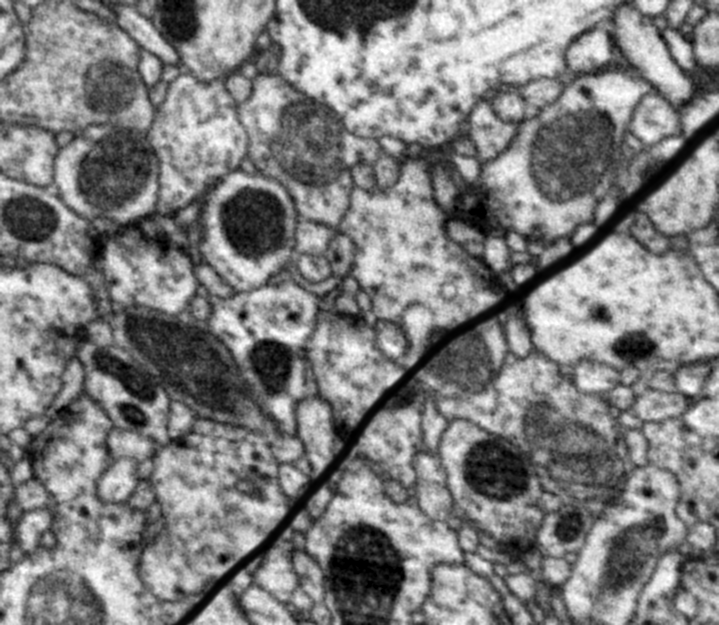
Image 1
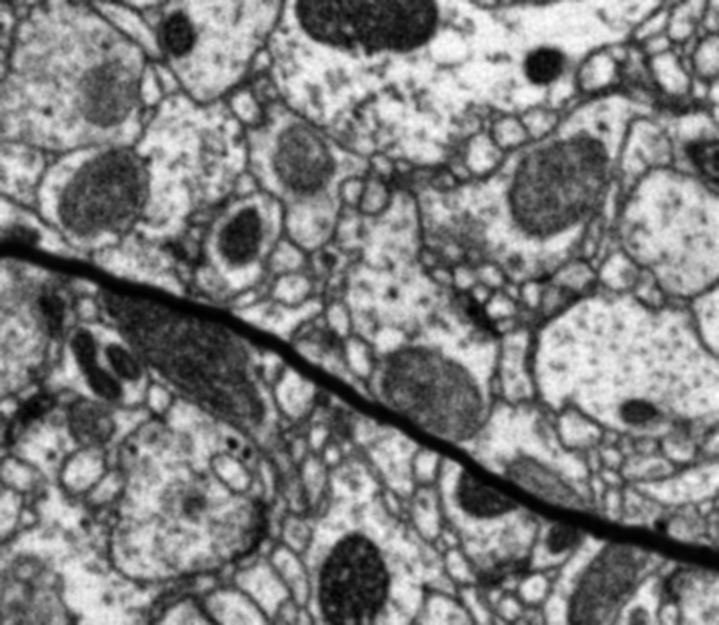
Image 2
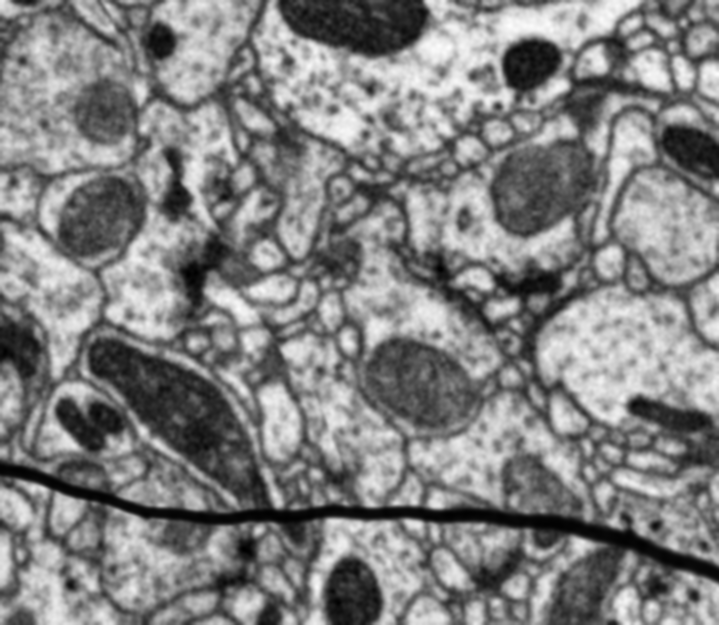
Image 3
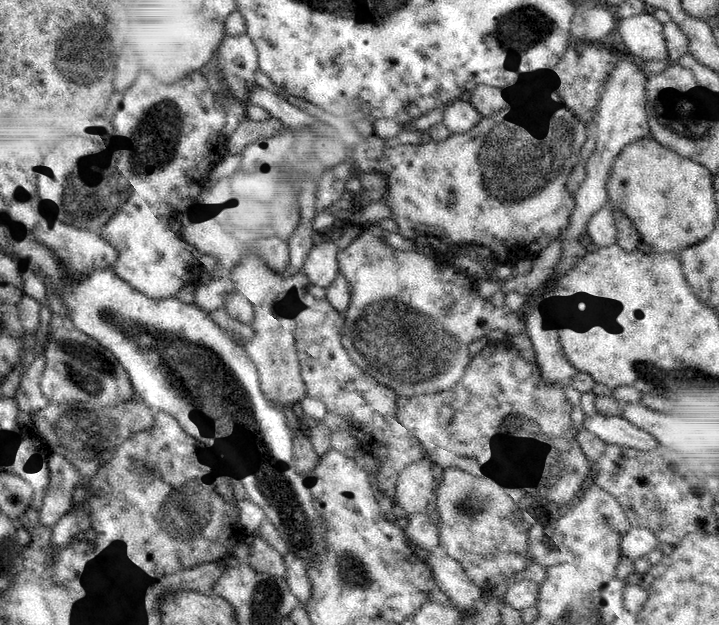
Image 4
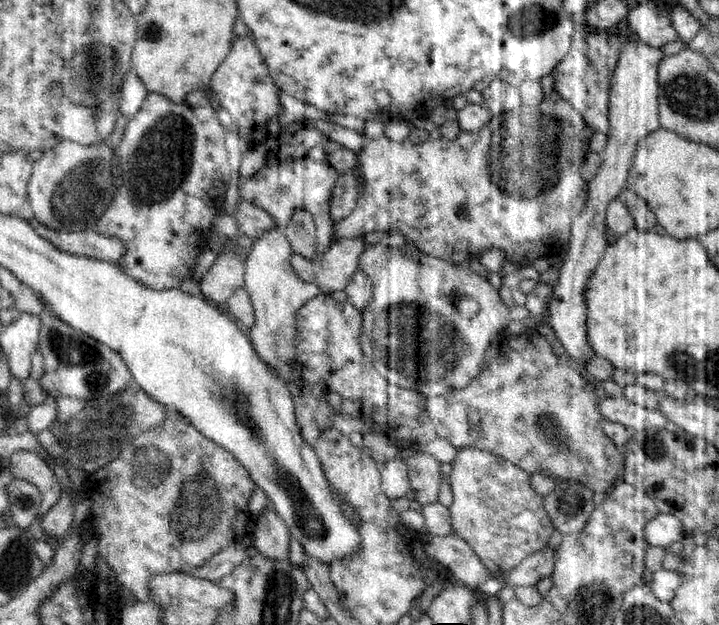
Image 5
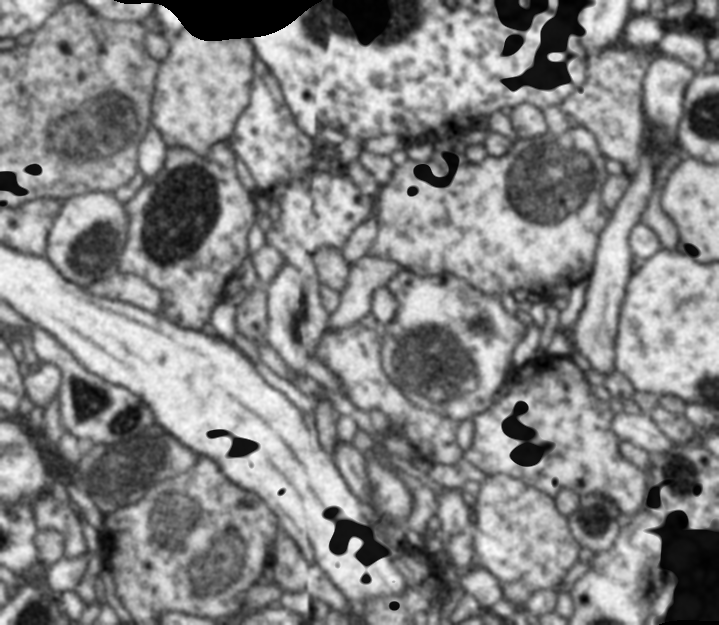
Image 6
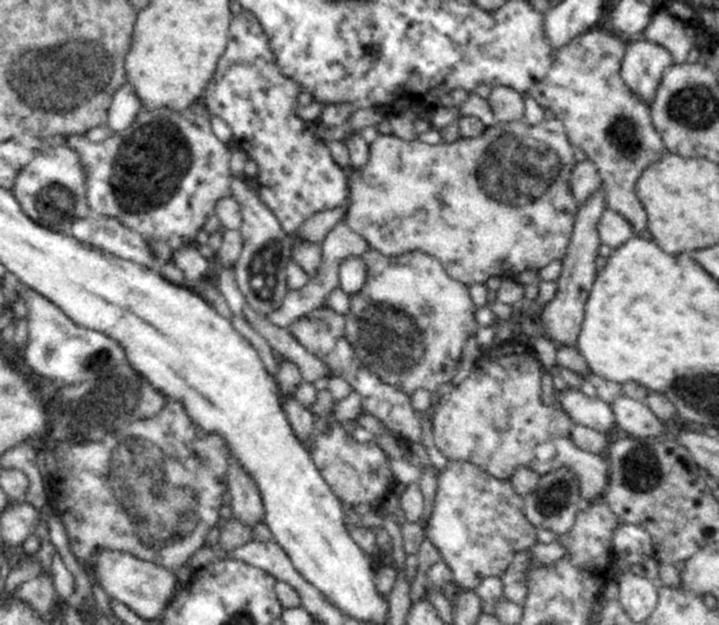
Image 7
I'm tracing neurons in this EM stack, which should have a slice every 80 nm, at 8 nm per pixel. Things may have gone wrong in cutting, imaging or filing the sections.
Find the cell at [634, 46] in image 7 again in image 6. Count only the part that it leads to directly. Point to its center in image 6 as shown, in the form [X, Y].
[596, 330]

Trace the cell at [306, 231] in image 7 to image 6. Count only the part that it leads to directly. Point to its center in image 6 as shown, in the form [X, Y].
[362, 240]

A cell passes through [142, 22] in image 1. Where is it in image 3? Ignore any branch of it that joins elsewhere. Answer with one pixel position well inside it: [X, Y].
[86, 7]

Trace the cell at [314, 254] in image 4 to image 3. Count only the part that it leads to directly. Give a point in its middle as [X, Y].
[331, 311]

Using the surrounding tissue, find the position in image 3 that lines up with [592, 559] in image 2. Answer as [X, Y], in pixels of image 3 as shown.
[575, 562]

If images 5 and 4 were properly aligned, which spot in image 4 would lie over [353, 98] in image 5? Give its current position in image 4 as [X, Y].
[342, 92]

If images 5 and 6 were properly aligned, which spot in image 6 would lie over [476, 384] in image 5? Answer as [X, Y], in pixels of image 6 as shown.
[500, 410]

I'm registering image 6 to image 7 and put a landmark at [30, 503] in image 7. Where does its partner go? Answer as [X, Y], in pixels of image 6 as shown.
[73, 561]

